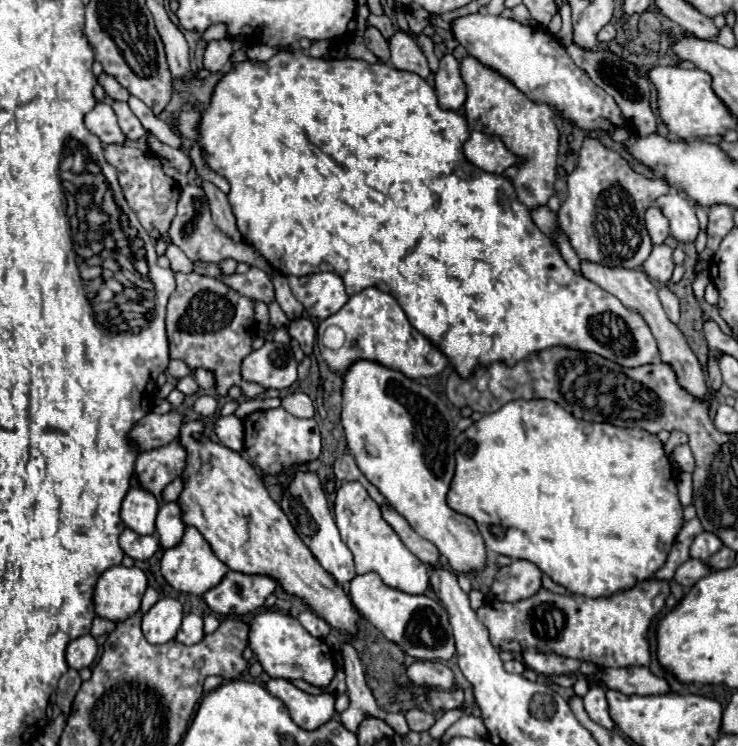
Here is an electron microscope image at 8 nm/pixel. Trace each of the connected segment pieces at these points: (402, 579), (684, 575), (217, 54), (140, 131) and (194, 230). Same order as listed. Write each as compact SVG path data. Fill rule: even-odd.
M344 482L336 490L334 514L342 540L344 544L348 540L348 548L354 554L356 574L376 572L386 586L402 590L406 594L422 594L428 588L428 566L422 560L416 560L416 556L404 548L392 526L382 518L380 506L368 496L366 488L360 482Z
M690 558L690 560L686 560L682 566L678 566L678 570L676 570L676 574L674 574L674 580L676 580L678 584L682 584L684 590L690 590L690 588L692 588L700 578L704 578L708 572L710 572L710 570L708 570L708 566L706 566L702 560Z
M228 38L224 40L218 40L218 42L210 42L206 46L206 52L204 52L204 68L210 72L210 74L218 74L224 70L224 66L230 62L230 56L232 56L232 42Z
M114 102L112 106L118 116L118 124L120 124L122 132L128 136L128 140L140 140L142 136L146 136L146 130L142 128L140 120L132 114L132 110L128 108L126 102Z
M184 186L180 192L180 200L178 200L178 212L170 224L170 242L176 244L192 262L202 260L202 262L222 262L222 260L236 260L236 262L246 262L248 266L256 266L262 268L264 272L270 274L270 264L246 242L234 242L232 238L224 236L224 232L220 232L220 228L216 228L208 202L204 198L204 190L200 186Z

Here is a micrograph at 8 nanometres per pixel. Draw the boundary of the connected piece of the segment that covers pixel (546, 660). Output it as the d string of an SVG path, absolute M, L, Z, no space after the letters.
M524 652L524 664L532 668L536 674L574 674L578 672L580 660L564 658L558 654Z

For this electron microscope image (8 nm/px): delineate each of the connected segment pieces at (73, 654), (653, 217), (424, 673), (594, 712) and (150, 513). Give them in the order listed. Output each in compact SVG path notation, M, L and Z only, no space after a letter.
M84 634L76 640L72 640L66 648L66 662L70 668L74 670L82 670L92 666L92 662L96 660L98 654L98 644L94 640L92 634Z
M658 208L646 210L646 228L648 228L648 234L650 234L654 244L662 244L670 234L668 218Z
M414 662L406 670L406 674L418 686L430 686L430 688L442 688L442 690L450 690L456 686L454 672L440 662Z
M594 686L588 690L588 694L582 698L584 700L584 708L588 712L588 716L600 724L602 728L608 728L608 730L614 730L614 720L610 718L608 714L608 702L606 702L606 692L604 688L600 686Z
M130 488L122 502L122 520L128 528L138 534L154 534L156 532L156 498L144 488Z

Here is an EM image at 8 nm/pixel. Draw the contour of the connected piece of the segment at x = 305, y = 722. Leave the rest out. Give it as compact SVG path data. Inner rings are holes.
M282 678L270 680L266 688L270 694L274 694L286 704L292 720L304 730L316 730L320 728L320 724L326 724L336 716L336 710L334 710L336 700L332 694L312 696L298 690L296 686L292 686L288 680L282 680Z

